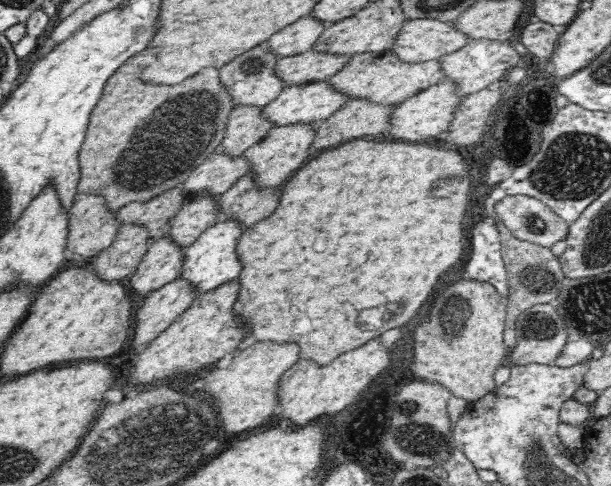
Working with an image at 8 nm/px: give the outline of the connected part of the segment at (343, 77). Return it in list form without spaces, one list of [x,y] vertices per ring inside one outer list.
[[[392,49],[382,51],[356,52],[351,63],[329,77],[331,83],[338,89],[343,89],[353,96],[369,97],[381,103],[401,103],[414,94],[427,90],[446,78],[446,72],[439,59],[423,62],[406,62]]]

